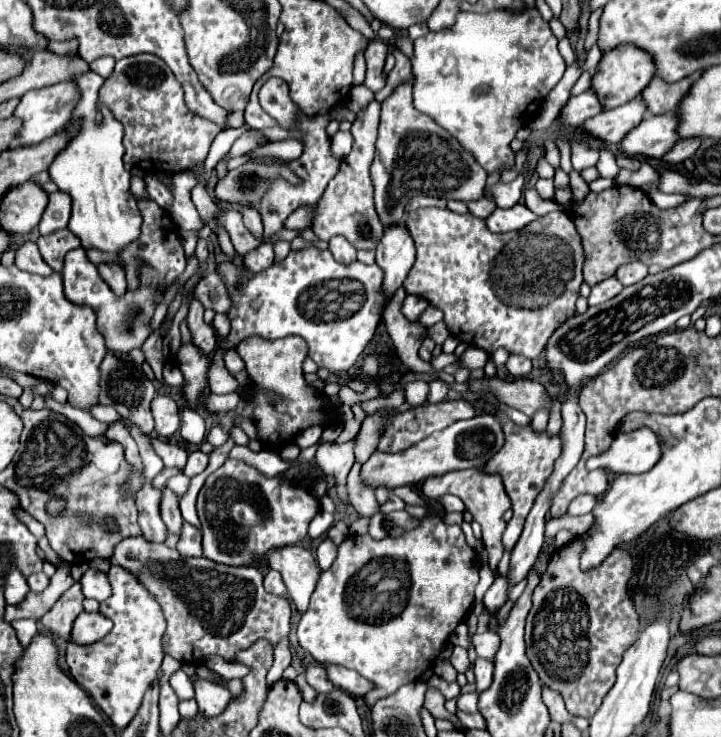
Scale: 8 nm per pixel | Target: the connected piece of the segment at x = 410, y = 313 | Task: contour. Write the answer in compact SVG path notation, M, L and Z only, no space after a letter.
M407 296L407 300L403 302L403 308L401 308L401 312L407 316L407 320L411 320L411 322L415 322L417 318L419 318L419 314L421 314L421 310L423 308L427 308L429 306L429 302L425 302L425 298L421 298L421 296Z

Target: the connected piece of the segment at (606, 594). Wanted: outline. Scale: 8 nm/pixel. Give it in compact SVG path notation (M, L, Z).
M577 536L571 544L553 552L547 572L533 590L525 644L527 658L543 686L557 690L563 696L569 714L589 720L595 710L599 710L607 690L615 684L615 670L623 652L639 638L641 622L627 590L633 574L631 554L623 548L613 548L599 566L581 570L583 540L583 536Z

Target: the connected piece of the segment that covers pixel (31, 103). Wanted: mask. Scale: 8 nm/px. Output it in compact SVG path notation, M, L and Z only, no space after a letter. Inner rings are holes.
M75 80L69 82L59 82L53 86L45 86L39 90L31 90L25 92L19 106L15 108L15 116L19 116L23 120L23 128L19 132L19 144L29 146L29 144L37 144L43 138L53 136L55 132L63 130L67 126L67 122L73 116L73 108L79 102L79 86L75 84Z

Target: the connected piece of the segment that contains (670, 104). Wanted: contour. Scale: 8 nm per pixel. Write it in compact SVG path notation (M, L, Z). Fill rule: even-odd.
M695 72L679 82L665 82L663 78L653 78L649 86L643 90L643 100L647 102L647 108L651 114L667 114L677 110L689 88L699 80L703 72Z

